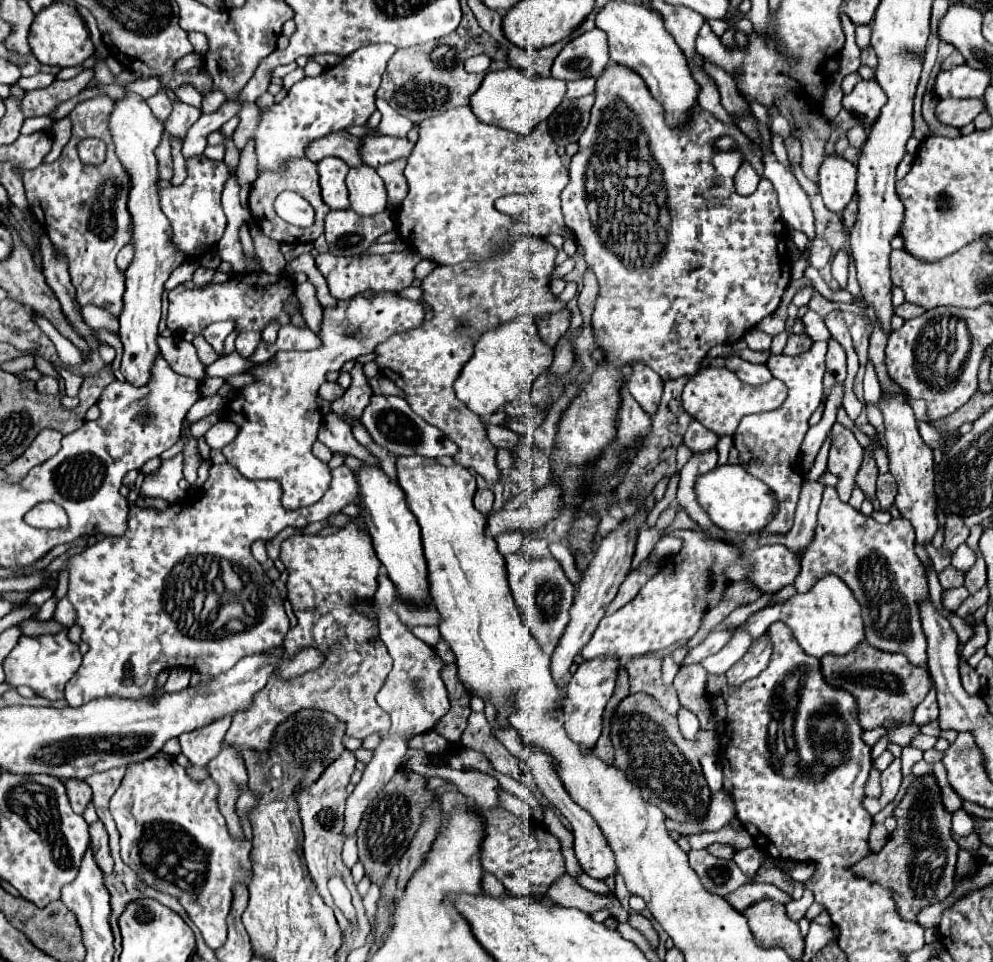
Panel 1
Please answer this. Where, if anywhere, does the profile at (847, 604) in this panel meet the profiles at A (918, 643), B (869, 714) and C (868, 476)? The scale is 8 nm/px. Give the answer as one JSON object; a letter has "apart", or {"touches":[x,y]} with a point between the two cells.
{"A":{"touches":[851,592]},"B":{"touches":[842,654]},"C":"apart"}

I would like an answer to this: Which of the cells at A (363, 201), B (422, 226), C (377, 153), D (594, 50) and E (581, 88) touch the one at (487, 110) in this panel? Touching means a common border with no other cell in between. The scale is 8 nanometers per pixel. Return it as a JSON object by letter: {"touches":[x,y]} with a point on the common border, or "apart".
{"A":"apart","B":{"touches":[500,126]},"C":"apart","D":{"touches":[558,78]},"E":{"touches":[566,89]}}

